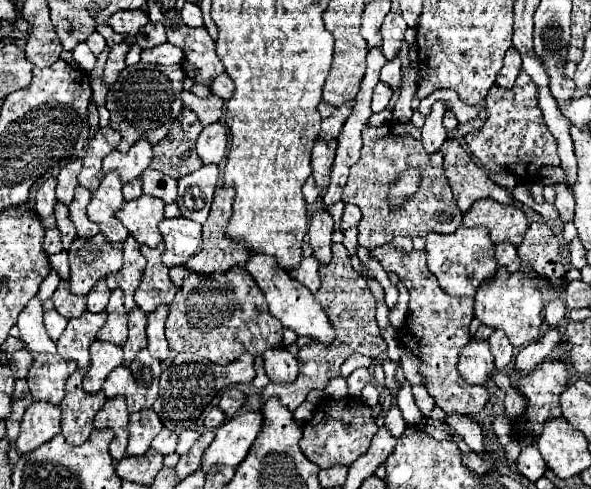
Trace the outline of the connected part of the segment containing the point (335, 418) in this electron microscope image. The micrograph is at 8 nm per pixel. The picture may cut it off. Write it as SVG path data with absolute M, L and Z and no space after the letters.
M357 398L343 400L325 400L313 414L309 422L303 426L303 438L299 442L301 452L319 468L331 468L335 464L351 466L359 456L363 456L369 448L373 434L377 432L375 418L371 408Z

